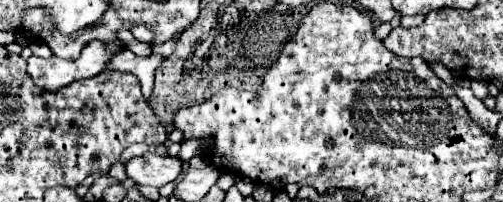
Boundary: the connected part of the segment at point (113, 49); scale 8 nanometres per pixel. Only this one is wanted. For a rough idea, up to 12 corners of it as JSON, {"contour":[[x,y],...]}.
{"contour":[[91,41],[79,59],[27,59],[27,73],[57,91],[93,77],[123,47]]}

